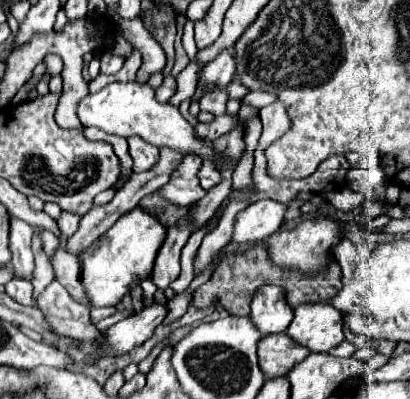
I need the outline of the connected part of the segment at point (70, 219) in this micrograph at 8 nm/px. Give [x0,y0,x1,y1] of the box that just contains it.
[57,213,81,241]

